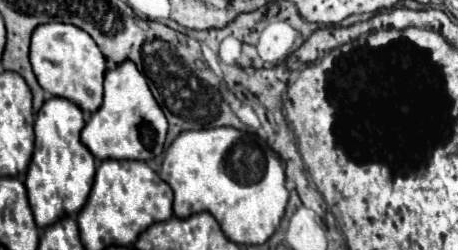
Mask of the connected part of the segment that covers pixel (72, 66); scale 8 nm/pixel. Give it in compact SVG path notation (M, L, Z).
M47 22L31 36L31 66L45 92L75 102L83 112L95 112L103 102L105 58L95 40L73 24Z

